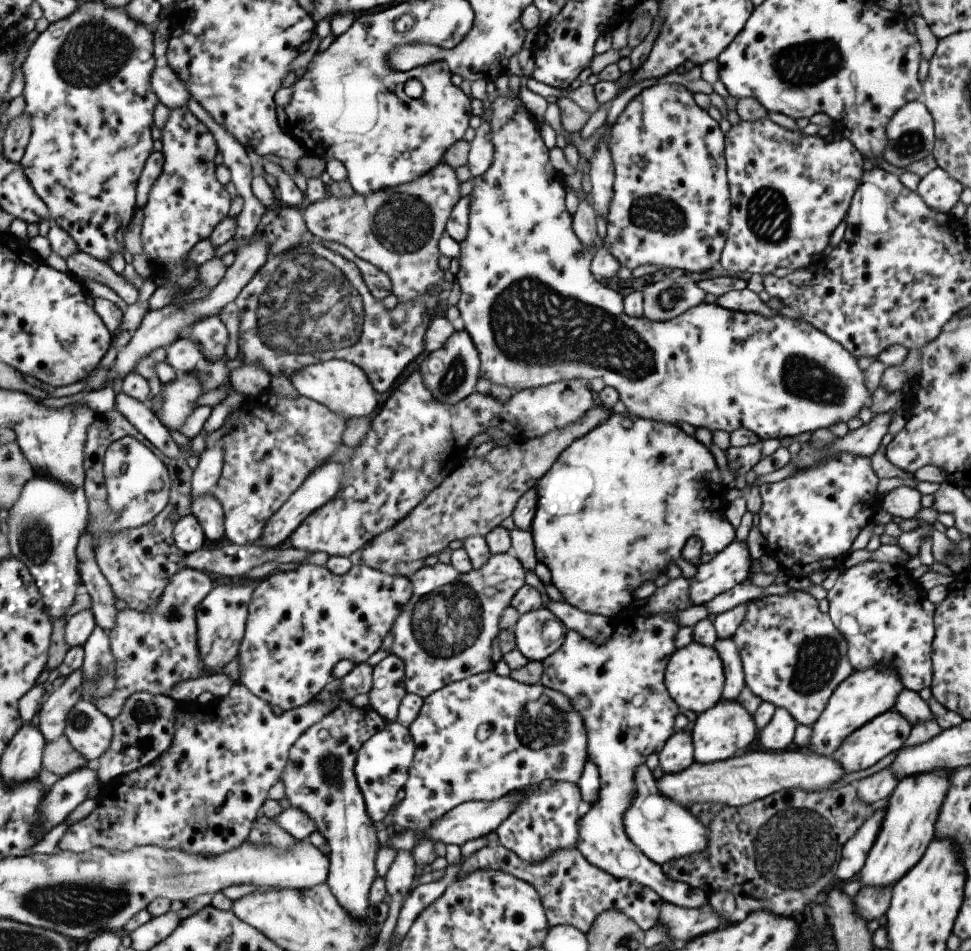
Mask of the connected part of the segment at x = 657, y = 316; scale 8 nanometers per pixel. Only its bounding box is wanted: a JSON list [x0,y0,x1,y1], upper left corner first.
[642,274,705,321]

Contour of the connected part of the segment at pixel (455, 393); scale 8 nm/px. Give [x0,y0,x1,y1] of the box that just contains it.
[419,329,480,408]

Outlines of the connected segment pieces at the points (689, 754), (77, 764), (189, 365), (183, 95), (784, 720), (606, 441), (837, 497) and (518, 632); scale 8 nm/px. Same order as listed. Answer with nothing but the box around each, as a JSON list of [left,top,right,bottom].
[[658,729,694,774],[43,735,95,777],[164,339,205,375],[153,66,187,108],[756,707,795,751],[529,412,735,620],[757,452,878,577],[513,607,563,661]]

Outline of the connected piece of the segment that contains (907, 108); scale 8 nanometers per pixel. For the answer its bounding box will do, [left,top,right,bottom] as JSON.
[881,100,934,171]

